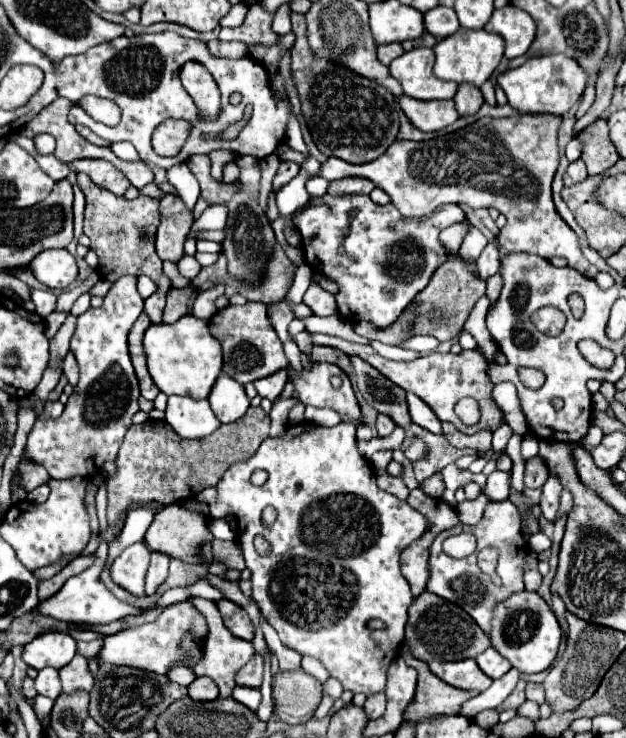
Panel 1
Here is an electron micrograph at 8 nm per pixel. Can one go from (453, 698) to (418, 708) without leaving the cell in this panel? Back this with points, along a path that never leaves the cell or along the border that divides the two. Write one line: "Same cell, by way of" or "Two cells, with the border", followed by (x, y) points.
Same cell, by way of (436, 702)

